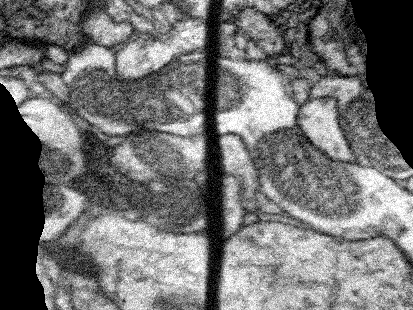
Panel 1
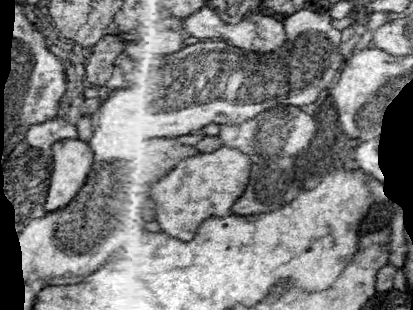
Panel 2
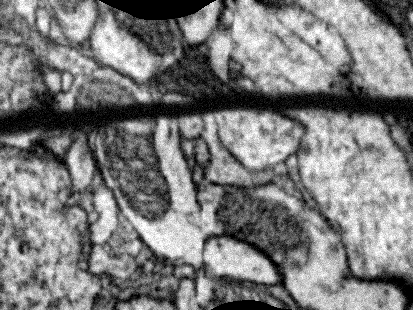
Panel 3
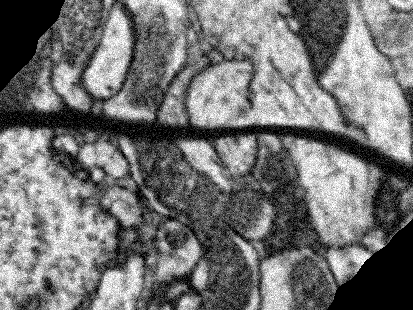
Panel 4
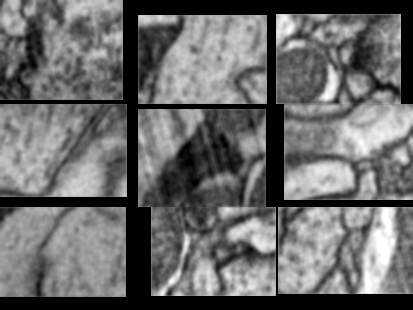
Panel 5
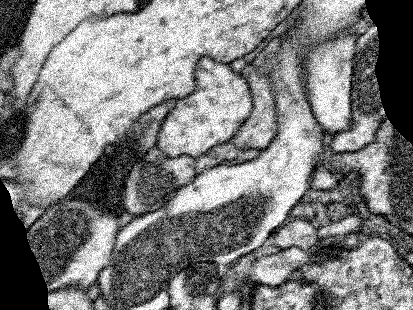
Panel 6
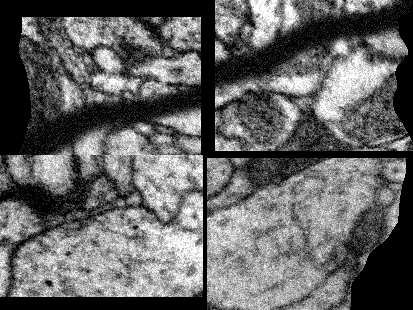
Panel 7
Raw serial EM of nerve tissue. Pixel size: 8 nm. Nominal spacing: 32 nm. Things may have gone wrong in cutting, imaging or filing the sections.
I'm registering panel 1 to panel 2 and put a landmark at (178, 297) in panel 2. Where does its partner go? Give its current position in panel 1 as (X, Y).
(247, 293)

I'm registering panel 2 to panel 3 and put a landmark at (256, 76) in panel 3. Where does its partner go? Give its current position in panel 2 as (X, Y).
(295, 203)

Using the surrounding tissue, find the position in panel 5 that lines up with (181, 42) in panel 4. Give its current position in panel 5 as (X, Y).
(115, 125)

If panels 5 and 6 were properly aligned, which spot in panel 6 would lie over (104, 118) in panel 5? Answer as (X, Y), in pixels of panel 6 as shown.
(264, 51)

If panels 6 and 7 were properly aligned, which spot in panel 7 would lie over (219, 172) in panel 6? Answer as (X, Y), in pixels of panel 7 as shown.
(184, 126)

